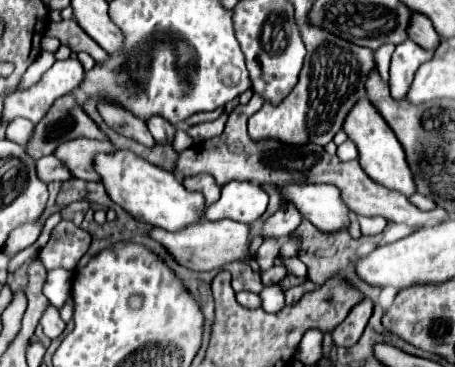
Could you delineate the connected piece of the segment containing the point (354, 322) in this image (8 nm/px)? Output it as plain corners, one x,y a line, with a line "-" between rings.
364,299
364,301
360,301
358,307
354,307
348,313
348,317
332,333
332,339
334,339
336,347
356,345
356,341
362,337
364,327
366,327
366,323
372,315
372,309
374,309
374,303
370,299

